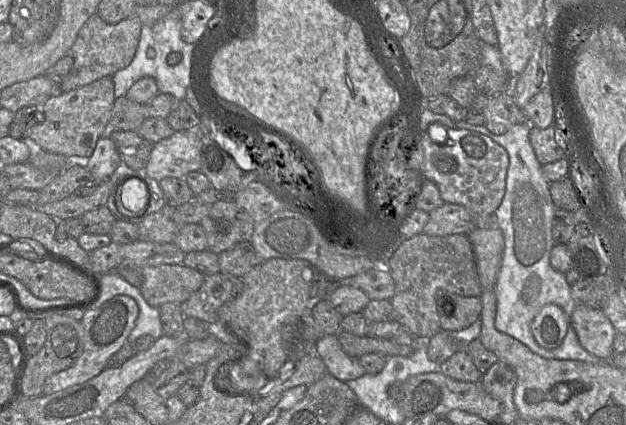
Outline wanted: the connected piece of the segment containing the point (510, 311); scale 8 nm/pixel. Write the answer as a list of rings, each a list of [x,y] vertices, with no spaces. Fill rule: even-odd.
[[[466,121],[455,124],[457,129],[476,131],[491,138],[501,145],[509,156],[505,194],[494,213],[494,224],[502,231],[505,242],[502,265],[494,287],[496,329],[517,339],[545,359],[577,360],[591,364],[607,361],[600,360],[586,351],[571,325],[562,344],[552,350],[541,347],[531,331],[531,324],[543,306],[555,304],[568,317],[576,306],[565,274],[555,270],[550,264],[550,252],[555,245],[552,238],[555,204],[551,198],[550,183],[542,173],[542,164],[538,161],[530,142],[531,124],[516,124],[503,135],[495,135],[485,126],[472,125]]]

